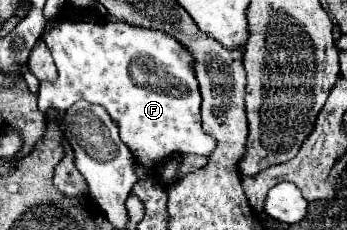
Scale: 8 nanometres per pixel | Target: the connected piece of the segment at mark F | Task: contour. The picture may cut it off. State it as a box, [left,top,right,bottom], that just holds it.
[38,21,216,167]

